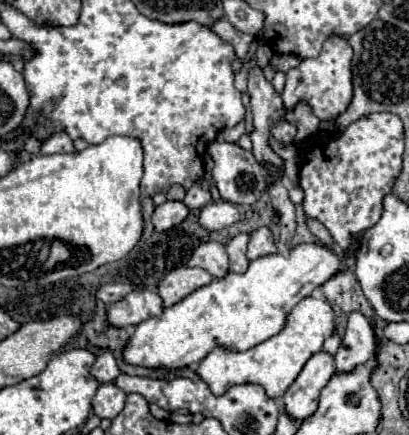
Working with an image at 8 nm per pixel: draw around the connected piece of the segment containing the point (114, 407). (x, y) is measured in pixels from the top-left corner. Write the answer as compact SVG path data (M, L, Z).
M100 384L94 400L92 410L100 418L116 418L126 404L126 392L112 384Z

